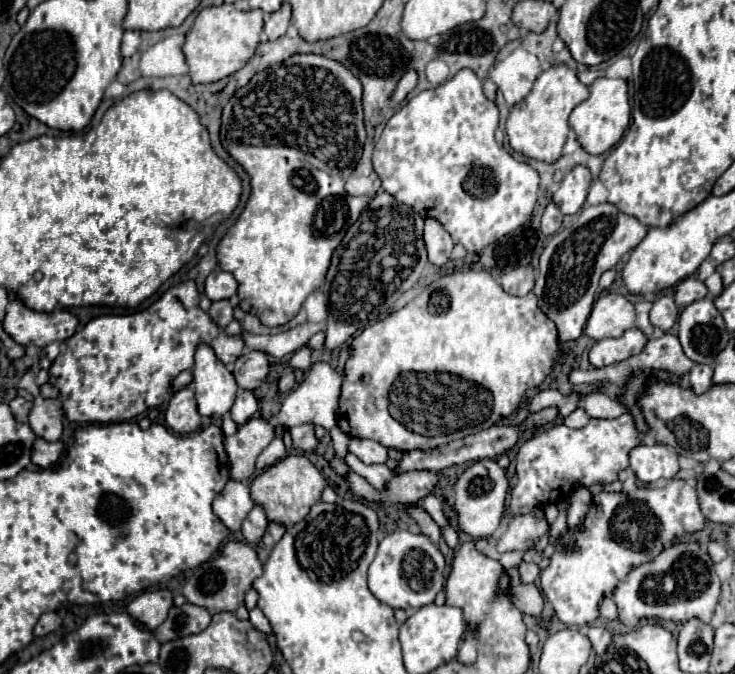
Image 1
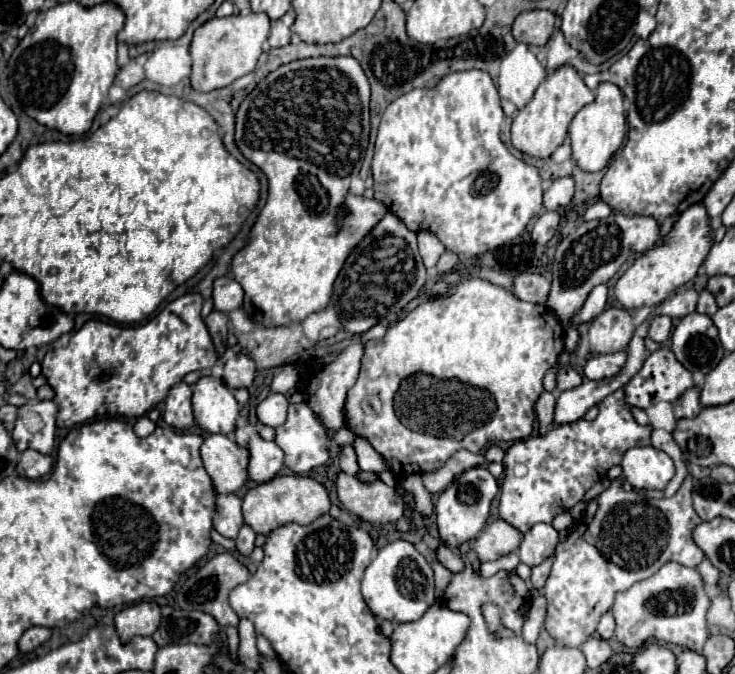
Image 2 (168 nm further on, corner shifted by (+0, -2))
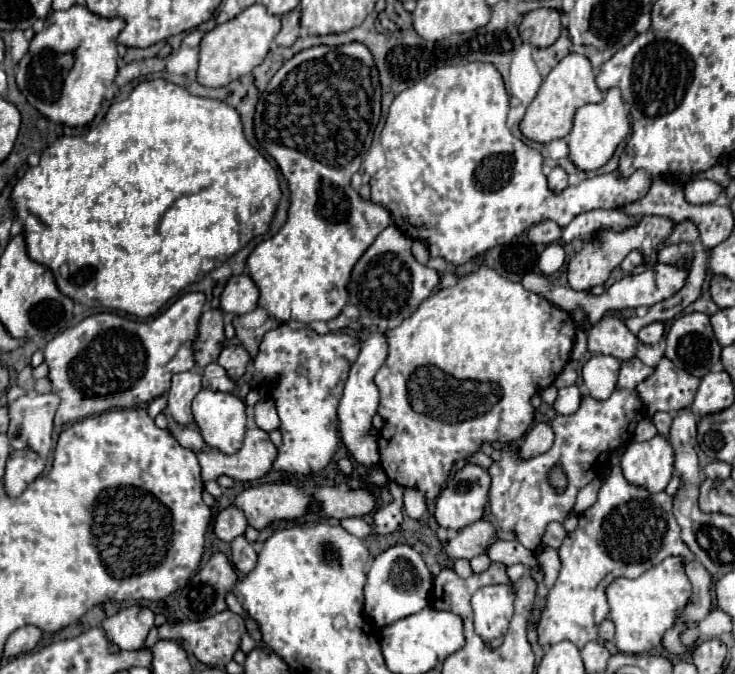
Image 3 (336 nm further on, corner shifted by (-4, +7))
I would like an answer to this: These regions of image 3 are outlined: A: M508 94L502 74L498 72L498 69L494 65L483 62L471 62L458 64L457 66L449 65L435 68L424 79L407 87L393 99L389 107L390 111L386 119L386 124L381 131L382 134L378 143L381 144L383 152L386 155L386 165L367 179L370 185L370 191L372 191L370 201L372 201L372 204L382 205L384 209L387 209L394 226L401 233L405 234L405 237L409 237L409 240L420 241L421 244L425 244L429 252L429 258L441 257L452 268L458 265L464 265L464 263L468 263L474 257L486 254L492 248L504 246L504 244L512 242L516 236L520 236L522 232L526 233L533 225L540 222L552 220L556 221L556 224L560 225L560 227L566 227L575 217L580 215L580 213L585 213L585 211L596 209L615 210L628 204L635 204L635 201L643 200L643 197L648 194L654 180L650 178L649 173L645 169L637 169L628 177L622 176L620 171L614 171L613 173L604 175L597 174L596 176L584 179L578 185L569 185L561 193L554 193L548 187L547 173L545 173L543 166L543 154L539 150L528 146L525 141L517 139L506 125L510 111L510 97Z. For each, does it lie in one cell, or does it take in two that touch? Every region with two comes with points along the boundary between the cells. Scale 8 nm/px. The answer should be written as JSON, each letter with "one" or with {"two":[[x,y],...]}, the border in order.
{"A":"one"}

